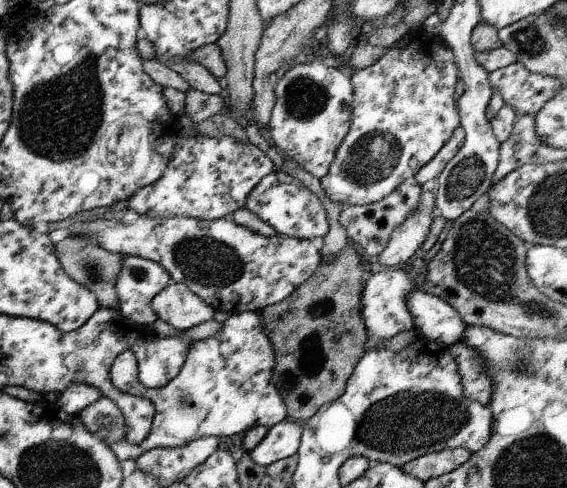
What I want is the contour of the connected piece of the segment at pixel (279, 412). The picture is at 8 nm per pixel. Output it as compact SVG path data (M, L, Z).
M253 311L235 313L222 322L216 335L190 343L179 374L169 384L161 388L150 389L140 383L138 360L132 350L124 350L119 357L116 357L111 370L112 382L121 392L129 393L135 398L151 400L156 408L151 430L141 444L135 445L125 442L126 422L120 407L117 406L116 402L113 402L113 399L101 396L77 416L88 427L89 432L101 438L112 448L113 452L117 454L116 457L121 461L128 458L136 459L139 454L142 455L144 452L157 447L180 447L198 438L229 438L233 434L241 434L241 432L256 426L264 426L266 429L270 429L287 417L286 404L282 401L281 394L271 380L275 363L274 348L264 331L261 314Z

